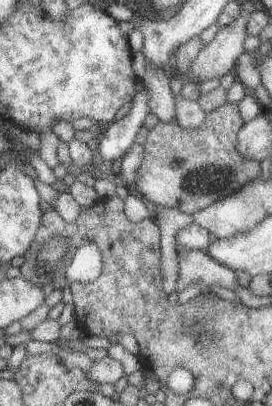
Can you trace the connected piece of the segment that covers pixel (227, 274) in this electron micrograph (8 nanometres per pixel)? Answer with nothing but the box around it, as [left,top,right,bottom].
[176,246,240,292]

